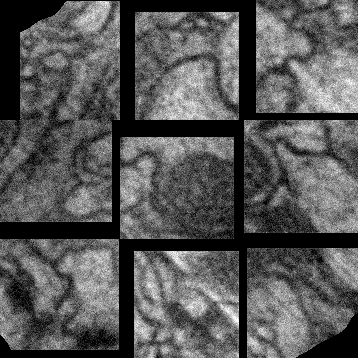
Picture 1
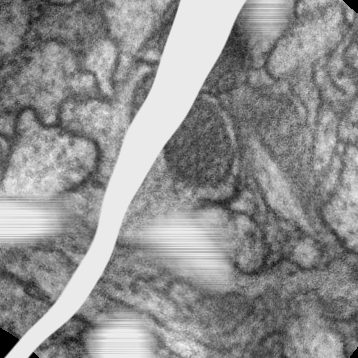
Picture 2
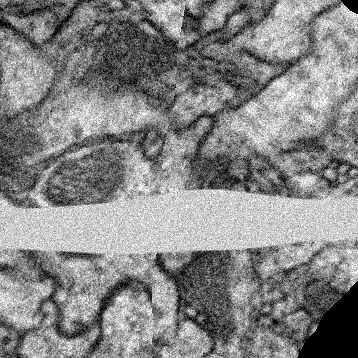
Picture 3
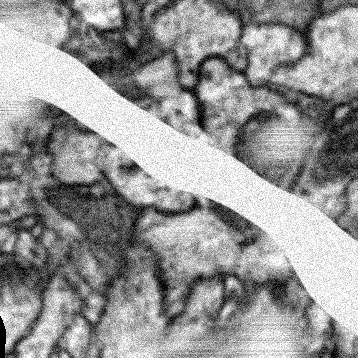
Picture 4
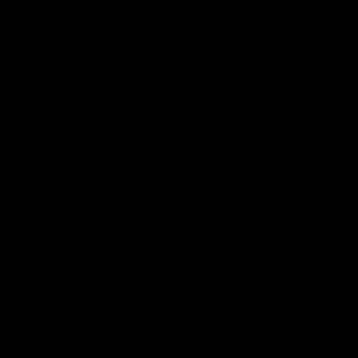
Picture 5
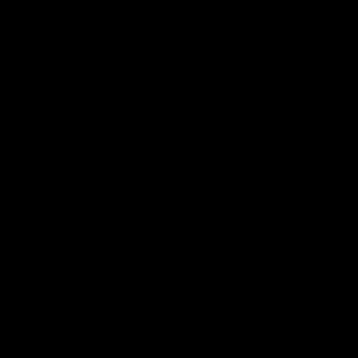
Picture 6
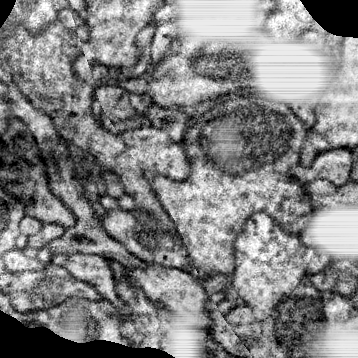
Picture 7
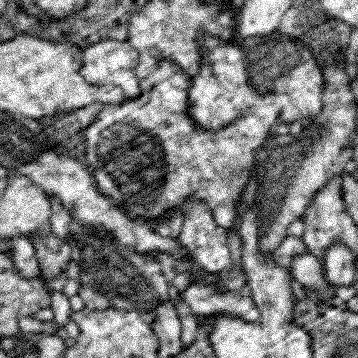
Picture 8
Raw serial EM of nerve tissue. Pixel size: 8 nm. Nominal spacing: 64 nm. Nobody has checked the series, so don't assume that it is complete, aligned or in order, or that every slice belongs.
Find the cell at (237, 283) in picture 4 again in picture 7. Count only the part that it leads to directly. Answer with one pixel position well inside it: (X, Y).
(175, 119)

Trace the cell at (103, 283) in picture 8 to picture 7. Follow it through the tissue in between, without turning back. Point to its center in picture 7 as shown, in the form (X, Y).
(224, 57)

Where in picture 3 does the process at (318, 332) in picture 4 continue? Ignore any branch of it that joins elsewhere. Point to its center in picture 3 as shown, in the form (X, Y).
(76, 28)

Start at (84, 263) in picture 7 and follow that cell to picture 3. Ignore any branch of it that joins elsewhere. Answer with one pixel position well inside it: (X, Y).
(304, 184)

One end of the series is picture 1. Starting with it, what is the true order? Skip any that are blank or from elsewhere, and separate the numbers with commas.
1, 7, 2, 8, 3, 4

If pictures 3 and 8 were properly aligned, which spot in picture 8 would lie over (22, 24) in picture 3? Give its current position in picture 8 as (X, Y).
(2, 245)

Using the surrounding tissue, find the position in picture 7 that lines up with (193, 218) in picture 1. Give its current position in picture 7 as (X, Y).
(222, 115)

